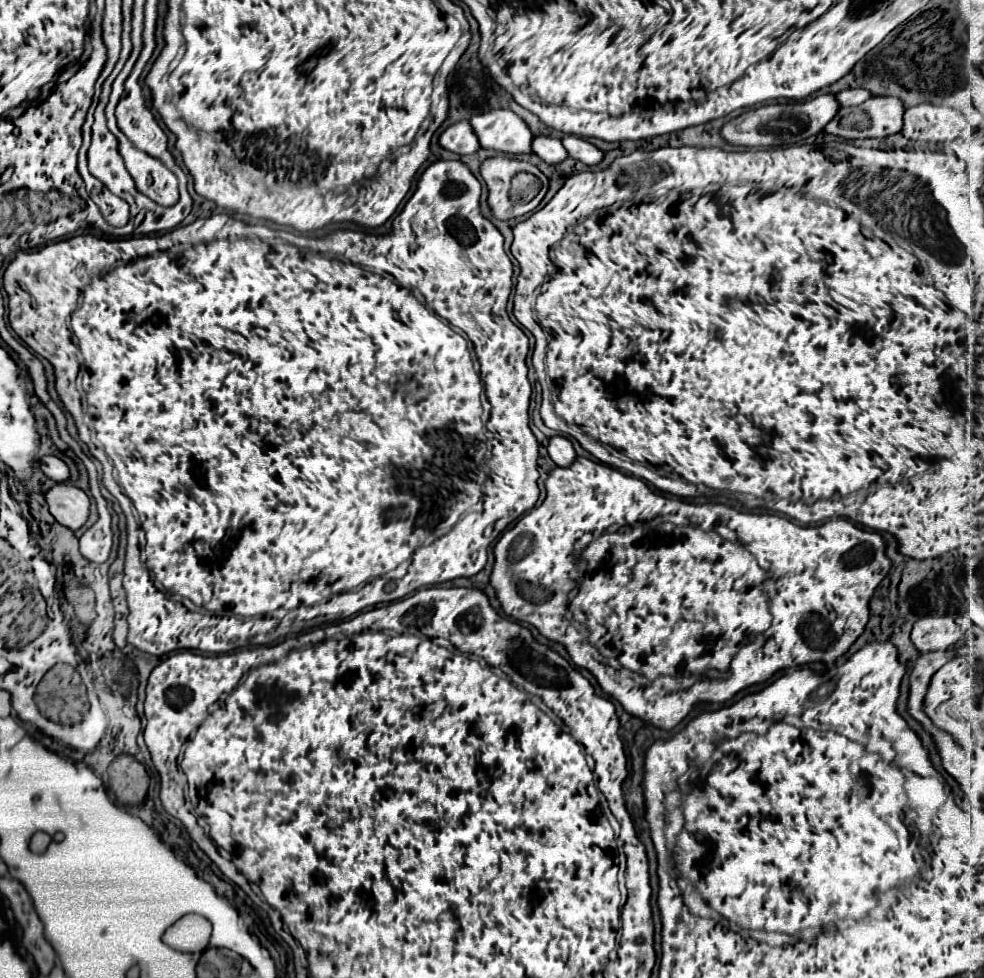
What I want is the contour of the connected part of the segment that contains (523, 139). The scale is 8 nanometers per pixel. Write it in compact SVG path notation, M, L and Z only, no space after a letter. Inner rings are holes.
M489 110L473 116L471 126L481 142L481 148L501 154L533 154L533 134L511 110Z

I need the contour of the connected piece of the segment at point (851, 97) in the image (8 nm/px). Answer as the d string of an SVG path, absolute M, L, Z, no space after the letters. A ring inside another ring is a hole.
M849 88L849 90L839 92L837 98L841 106L857 106L857 104L863 104L867 98L871 98L871 92L865 88Z

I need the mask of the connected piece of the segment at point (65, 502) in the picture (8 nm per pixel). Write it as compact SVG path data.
M55 484L47 494L47 504L49 504L49 512L53 514L53 518L71 528L71 530L79 530L87 518L89 518L89 510L91 510L91 498L77 486L67 486L67 484Z

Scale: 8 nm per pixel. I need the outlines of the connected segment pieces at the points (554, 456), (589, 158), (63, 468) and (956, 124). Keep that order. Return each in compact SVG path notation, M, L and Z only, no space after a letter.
M553 436L553 438L549 440L547 450L549 450L551 460L553 460L557 466L561 466L561 468L567 468L567 466L573 464L573 460L577 458L577 454L575 454L575 450L573 450L573 444L571 444L565 436Z
M565 136L563 146L569 150L571 158L581 160L583 164L589 164L589 166L597 166L605 156L597 146L593 146L591 142L587 142L583 138L577 138L577 136Z
M43 456L41 458L41 470L45 472L45 476L49 476L55 482L67 482L69 480L67 464L57 456Z
M923 102L913 108L907 108L901 134L911 140L947 142L959 138L965 128L967 120L955 108Z

